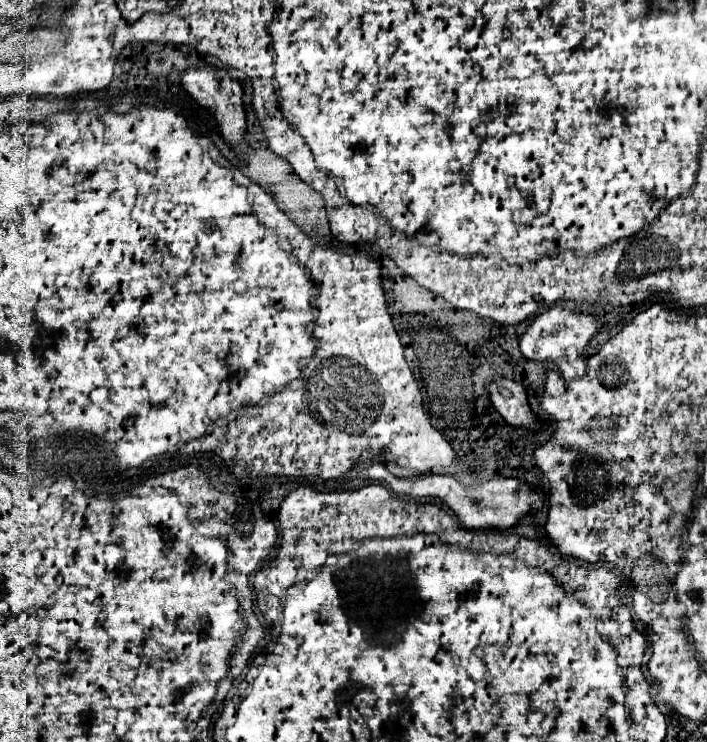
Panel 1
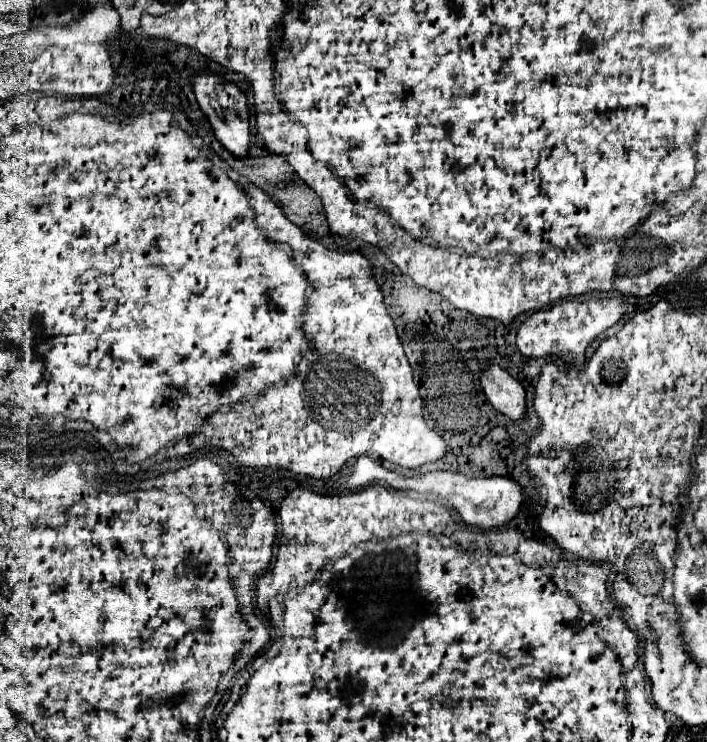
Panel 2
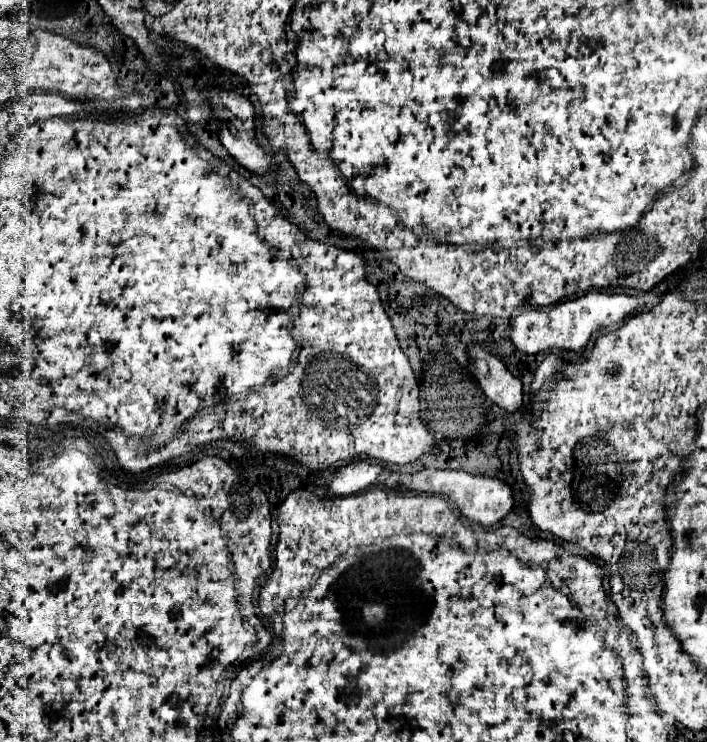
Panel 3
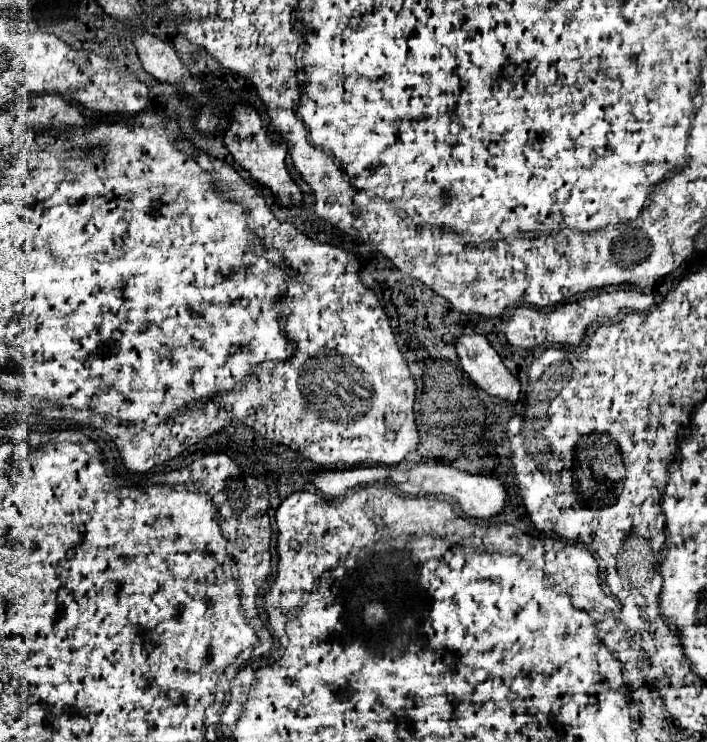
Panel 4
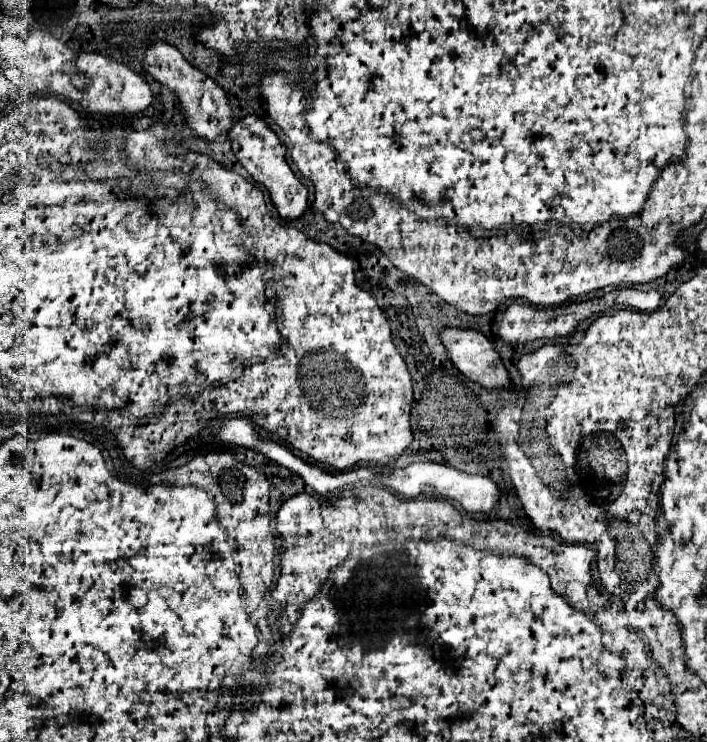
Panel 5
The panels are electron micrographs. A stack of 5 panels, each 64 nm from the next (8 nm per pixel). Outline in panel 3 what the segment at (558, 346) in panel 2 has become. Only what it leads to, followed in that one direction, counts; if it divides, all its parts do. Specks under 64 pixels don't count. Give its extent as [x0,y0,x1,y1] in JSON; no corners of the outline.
[510,292,638,354]

